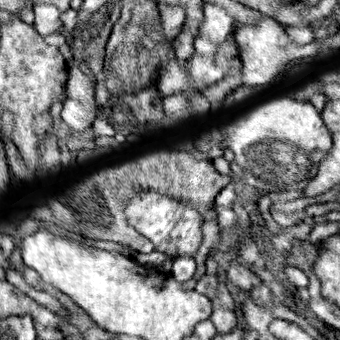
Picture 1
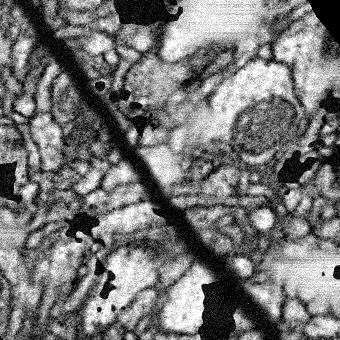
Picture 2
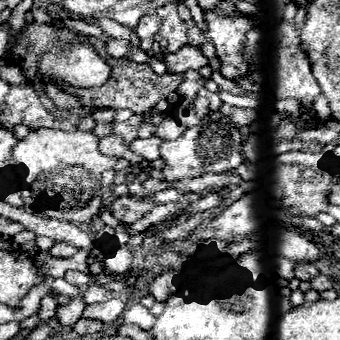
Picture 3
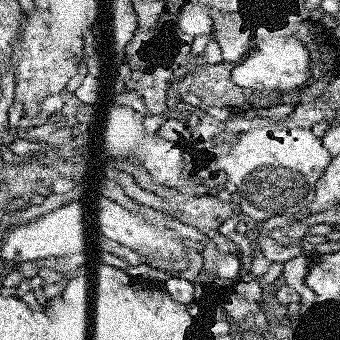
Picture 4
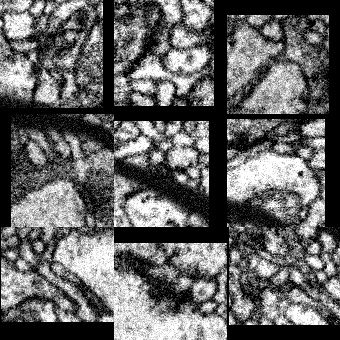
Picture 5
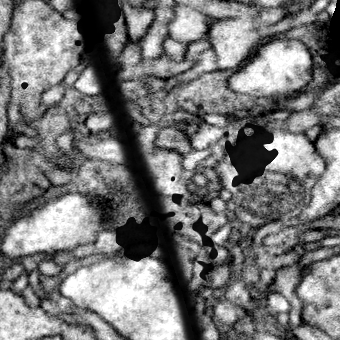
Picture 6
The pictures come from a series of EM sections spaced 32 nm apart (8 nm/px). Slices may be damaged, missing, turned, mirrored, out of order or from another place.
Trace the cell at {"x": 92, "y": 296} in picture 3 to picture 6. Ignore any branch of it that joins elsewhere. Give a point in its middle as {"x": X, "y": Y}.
{"x": 236, "y": 291}

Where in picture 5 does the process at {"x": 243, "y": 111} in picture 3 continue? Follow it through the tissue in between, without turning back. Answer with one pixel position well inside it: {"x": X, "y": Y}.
{"x": 126, "y": 131}

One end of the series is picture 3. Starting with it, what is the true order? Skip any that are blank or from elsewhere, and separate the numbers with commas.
3, 2, 4, 6, 1, 5

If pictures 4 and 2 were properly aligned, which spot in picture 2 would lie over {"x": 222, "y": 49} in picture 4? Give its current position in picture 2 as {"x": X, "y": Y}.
{"x": 134, "y": 46}

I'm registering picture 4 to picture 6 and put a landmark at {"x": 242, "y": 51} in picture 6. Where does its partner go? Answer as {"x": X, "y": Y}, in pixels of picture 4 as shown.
{"x": 243, "y": 45}

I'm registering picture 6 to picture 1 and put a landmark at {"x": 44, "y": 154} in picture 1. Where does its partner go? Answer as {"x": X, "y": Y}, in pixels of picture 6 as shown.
{"x": 49, "y": 117}

